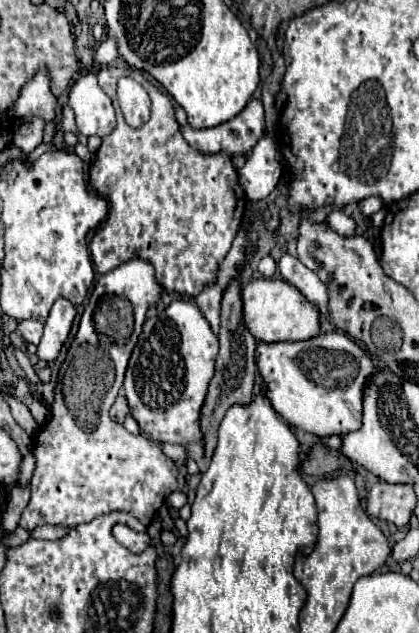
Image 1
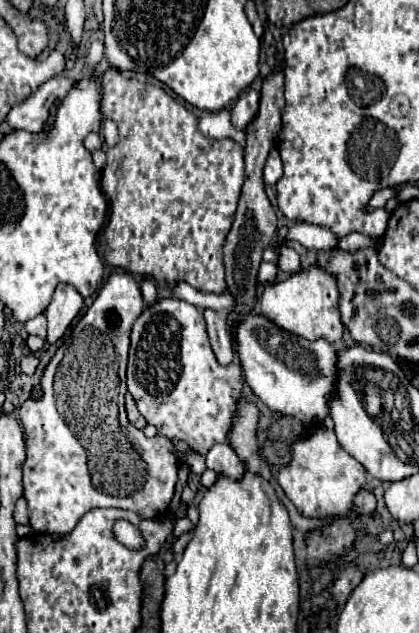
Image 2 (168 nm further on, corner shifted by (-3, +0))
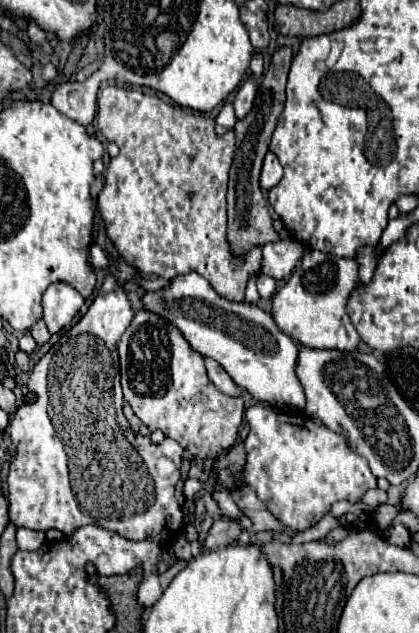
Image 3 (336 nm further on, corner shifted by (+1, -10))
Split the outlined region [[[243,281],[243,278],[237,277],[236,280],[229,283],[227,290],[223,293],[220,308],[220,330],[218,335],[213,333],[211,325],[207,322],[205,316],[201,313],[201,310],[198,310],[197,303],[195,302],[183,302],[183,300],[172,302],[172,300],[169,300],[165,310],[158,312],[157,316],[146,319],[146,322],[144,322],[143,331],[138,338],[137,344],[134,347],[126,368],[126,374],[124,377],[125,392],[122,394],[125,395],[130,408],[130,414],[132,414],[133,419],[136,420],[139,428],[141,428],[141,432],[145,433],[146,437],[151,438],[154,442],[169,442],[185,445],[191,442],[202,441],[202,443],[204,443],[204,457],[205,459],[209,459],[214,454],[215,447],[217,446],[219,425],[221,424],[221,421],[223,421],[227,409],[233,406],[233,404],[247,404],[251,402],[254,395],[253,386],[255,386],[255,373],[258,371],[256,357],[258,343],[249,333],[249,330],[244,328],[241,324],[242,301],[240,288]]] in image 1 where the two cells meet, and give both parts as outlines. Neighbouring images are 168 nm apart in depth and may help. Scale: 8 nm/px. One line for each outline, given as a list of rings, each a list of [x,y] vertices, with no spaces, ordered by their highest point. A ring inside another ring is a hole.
[[[237,277],[229,283],[227,290],[223,293],[220,308],[220,330],[218,333],[219,352],[216,356],[214,375],[209,382],[208,392],[199,417],[199,426],[204,443],[204,457],[209,459],[214,454],[218,442],[218,429],[227,409],[233,404],[247,404],[253,398],[255,386],[255,373],[257,367],[257,341],[249,333],[247,328],[241,324],[242,301],[240,288],[243,278]]]
[[[169,300],[165,310],[158,312],[155,317],[146,319],[126,368],[125,392],[122,393],[126,397],[130,414],[146,437],[158,443],[182,445],[202,441],[198,422],[209,382],[214,375],[219,348],[218,335],[213,333],[211,325],[201,310],[198,310],[195,302]]]

